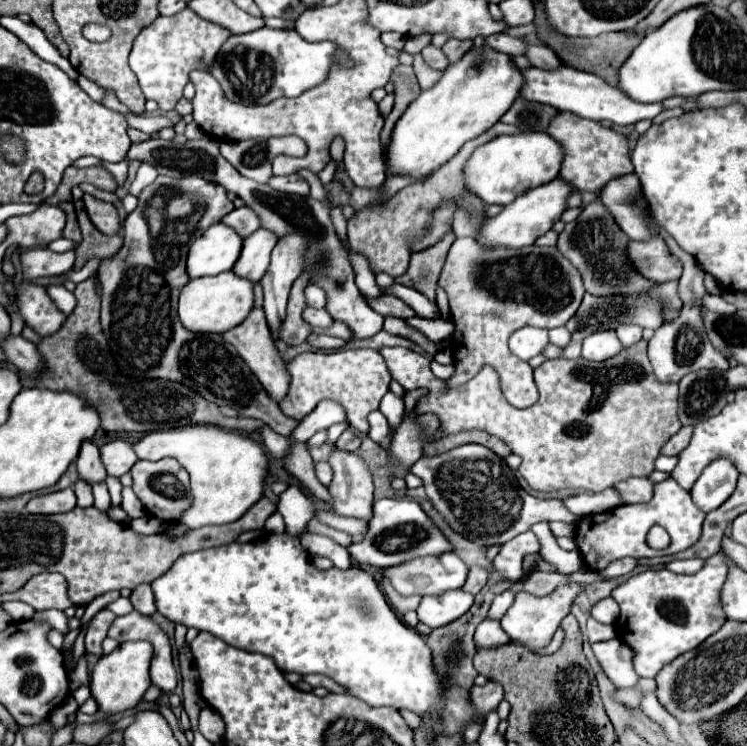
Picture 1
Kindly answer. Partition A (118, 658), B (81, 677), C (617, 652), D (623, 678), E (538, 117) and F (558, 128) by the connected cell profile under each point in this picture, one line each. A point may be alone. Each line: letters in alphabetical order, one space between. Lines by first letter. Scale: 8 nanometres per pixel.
A
B
C D
E
F

